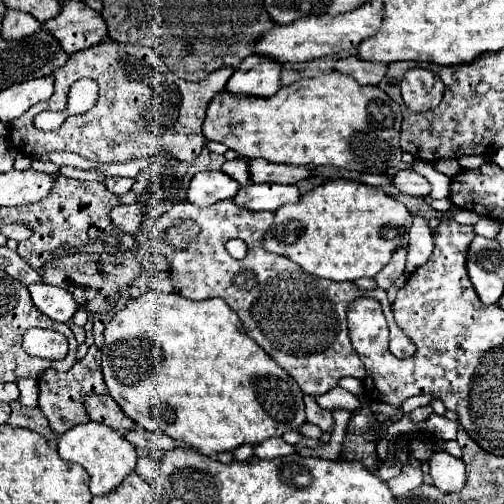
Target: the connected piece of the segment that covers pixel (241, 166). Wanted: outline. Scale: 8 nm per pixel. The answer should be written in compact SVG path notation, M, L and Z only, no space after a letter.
M234 159L234 161L226 161L222 165L222 171L228 173L232 179L236 179L242 187L252 183L250 179L250 169L248 169L248 161L246 159Z

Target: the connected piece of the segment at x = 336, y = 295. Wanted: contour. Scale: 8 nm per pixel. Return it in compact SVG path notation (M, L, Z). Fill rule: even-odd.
M182 201L156 219L154 227L148 233L148 239L154 251L168 257L172 263L170 281L174 293L196 301L222 297L238 313L246 333L300 385L302 393L306 395L324 395L326 391L334 389L342 377L348 375L364 379L364 365L360 357L354 357L346 327L346 307L358 297L374 297L380 301L380 305L384 305L384 315L390 323L392 333L392 353L396 357L406 359L416 351L410 337L394 321L392 307L384 289L362 291L352 281L336 283L320 279L306 273L288 257L264 251L260 247L260 241L270 223L270 211L248 211L232 205L230 201L220 201L208 207L196 207L190 201ZM186 217L194 219L202 231L188 249L174 251L162 243L162 233L168 229L170 221ZM234 237L240 237L248 245L248 253L240 261L230 257L224 249L224 243Z

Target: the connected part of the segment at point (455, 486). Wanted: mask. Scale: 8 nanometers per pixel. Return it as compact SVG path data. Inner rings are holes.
M438 451L428 459L430 477L434 485L444 493L456 493L464 487L464 461L446 451Z

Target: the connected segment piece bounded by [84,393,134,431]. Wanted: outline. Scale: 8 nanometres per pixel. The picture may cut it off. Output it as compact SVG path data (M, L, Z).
M104 393L104 395L86 395L84 405L88 409L88 417L98 423L106 423L108 427L116 431L128 431L134 427L134 421L128 419L120 407L116 407L116 401Z

